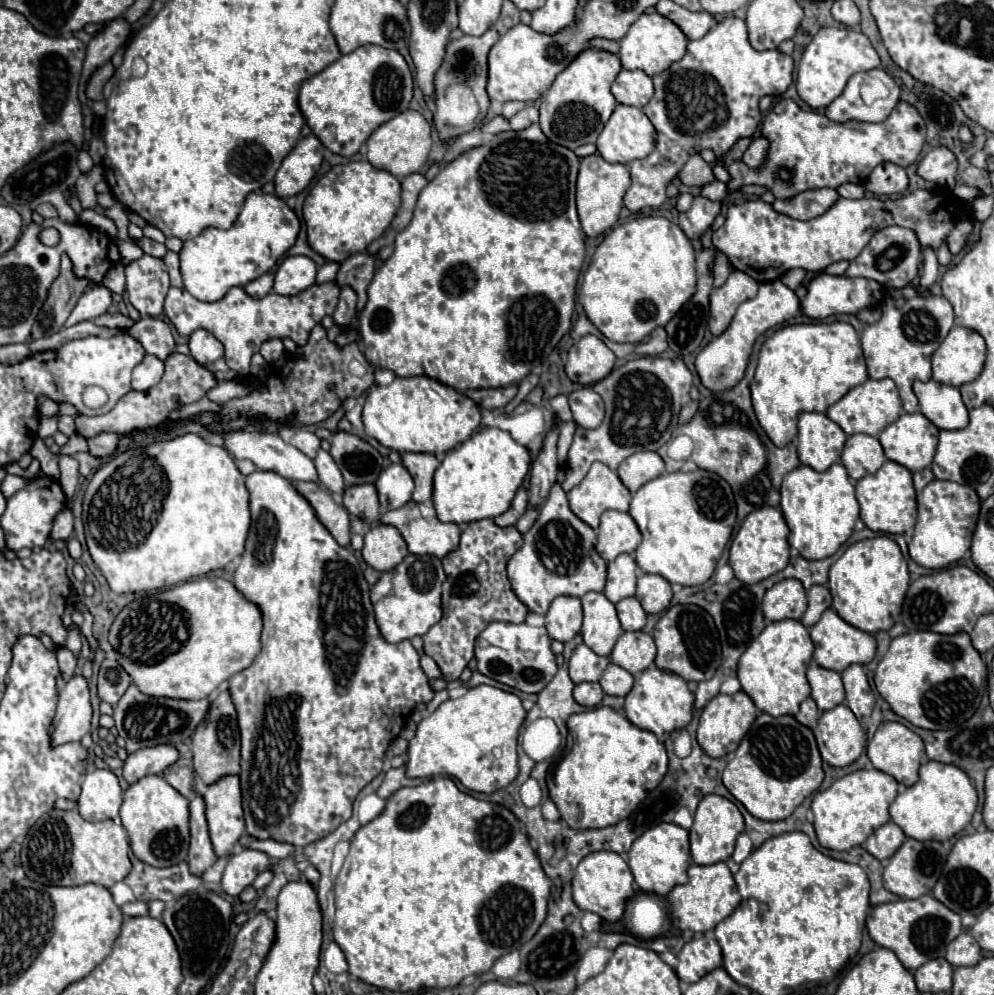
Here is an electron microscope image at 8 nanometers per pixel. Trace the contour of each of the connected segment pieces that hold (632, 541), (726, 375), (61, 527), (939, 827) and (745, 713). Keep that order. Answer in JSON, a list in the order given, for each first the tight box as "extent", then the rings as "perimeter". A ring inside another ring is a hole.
[{"extent":[597,510,641,562],"perimeter":[[[607,510],[601,516],[599,532],[597,532],[597,552],[607,562],[613,562],[623,552],[633,552],[641,542],[641,532],[635,520],[617,510]]]},{"extent":[695,280,801,392],"perimeter":[[[773,280],[773,282],[761,282],[759,284],[759,294],[747,302],[743,302],[729,328],[713,338],[699,354],[697,354],[697,360],[695,360],[695,368],[697,368],[697,374],[701,376],[701,382],[713,390],[713,392],[721,392],[721,390],[729,390],[733,388],[745,374],[745,368],[747,368],[747,360],[749,360],[749,354],[751,354],[751,348],[755,344],[755,340],[767,332],[769,328],[777,326],[777,324],[783,324],[791,318],[795,318],[797,314],[801,312],[801,302],[797,298],[797,294],[787,288],[781,280]]]},{"extent":[51,508,73,540],"perimeter":[[[63,508],[55,520],[53,520],[53,530],[51,530],[51,538],[53,540],[67,540],[73,532],[73,514],[69,508]]]},{"extent":[891,760,977,840],"perimeter":[[[929,760],[919,768],[919,782],[901,792],[891,804],[891,820],[915,840],[949,840],[959,834],[973,818],[977,808],[977,792],[967,774],[957,766]]]},{"extent":[697,690,757,758],"perimeter":[[[741,690],[733,696],[727,694],[717,694],[705,708],[699,720],[699,728],[697,728],[697,742],[699,746],[711,756],[711,758],[729,758],[733,756],[733,752],[737,750],[741,738],[747,734],[747,730],[751,728],[753,720],[757,716],[757,708],[751,702],[751,698]]]}]

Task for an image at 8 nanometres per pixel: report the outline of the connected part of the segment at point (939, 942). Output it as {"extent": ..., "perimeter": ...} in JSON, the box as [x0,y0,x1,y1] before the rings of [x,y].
{"extent":[867,894,963,970],"perimeter":[[[925,894],[915,900],[895,900],[875,906],[867,916],[867,930],[875,944],[893,950],[907,970],[915,970],[931,958],[945,956],[949,942],[963,932],[963,926],[959,914],[943,906],[931,894]]]}

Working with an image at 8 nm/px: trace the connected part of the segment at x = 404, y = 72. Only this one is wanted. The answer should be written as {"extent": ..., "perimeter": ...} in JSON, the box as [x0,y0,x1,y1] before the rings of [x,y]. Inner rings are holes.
{"extent":[299,44,413,156],"perimeter":[[[367,44],[305,80],[299,90],[299,108],[325,148],[353,156],[375,128],[409,108],[411,96],[413,78],[405,58],[397,50]]]}

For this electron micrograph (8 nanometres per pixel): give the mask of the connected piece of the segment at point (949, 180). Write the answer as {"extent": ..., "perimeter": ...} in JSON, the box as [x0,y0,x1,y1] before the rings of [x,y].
{"extent":[919,146,957,190],"perimeter":[[[935,146],[921,162],[919,162],[919,176],[933,182],[937,188],[953,190],[957,184],[957,158],[953,150],[945,146]]]}

